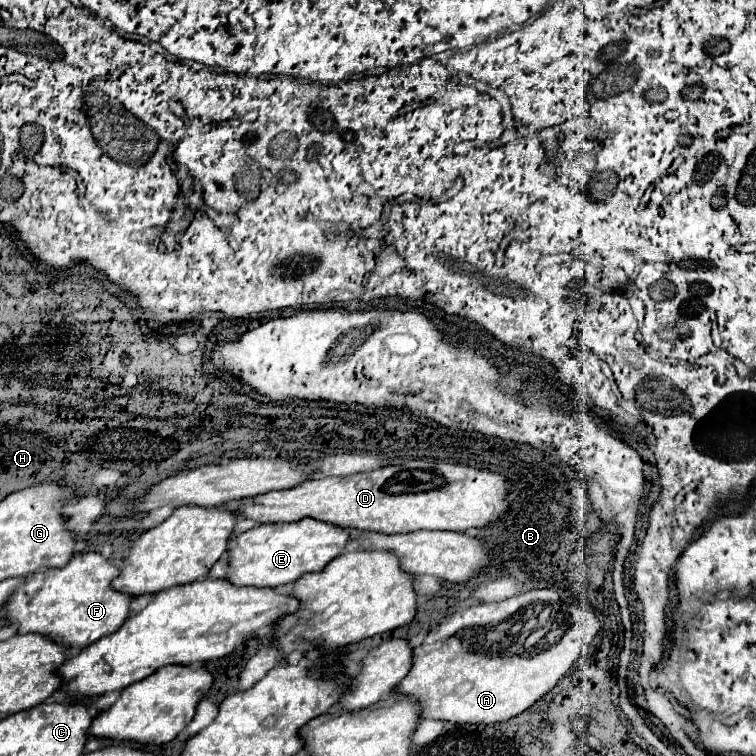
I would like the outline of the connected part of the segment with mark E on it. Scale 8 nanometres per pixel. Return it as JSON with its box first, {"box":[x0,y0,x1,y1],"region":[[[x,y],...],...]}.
{"box":[226,520,350,588],"region":[[[300,520],[294,524],[262,524],[262,526],[254,526],[248,532],[236,536],[230,542],[228,548],[228,566],[232,568],[226,574],[226,580],[232,582],[234,586],[256,586],[256,588],[276,588],[276,586],[284,586],[294,582],[296,578],[300,578],[306,572],[318,572],[322,570],[330,560],[334,560],[338,554],[342,554],[344,546],[350,542],[350,534],[344,528],[332,526],[332,524],[324,524],[318,520]]]}

